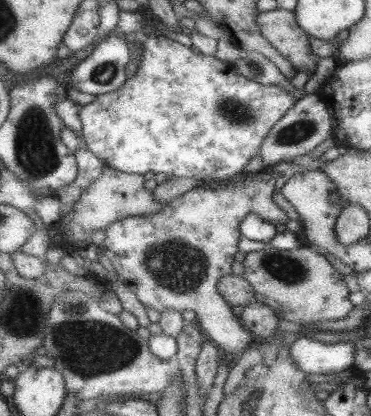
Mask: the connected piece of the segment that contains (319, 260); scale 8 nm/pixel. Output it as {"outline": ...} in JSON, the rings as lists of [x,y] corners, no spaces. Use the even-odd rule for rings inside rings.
{"outline":[[[308,245],[295,250],[265,246],[263,250],[247,252],[243,263],[245,273],[242,277],[251,283],[255,300],[273,308],[279,319],[291,320],[304,326],[345,318],[354,309],[347,283],[341,279],[342,274],[333,268],[324,255]]]}

